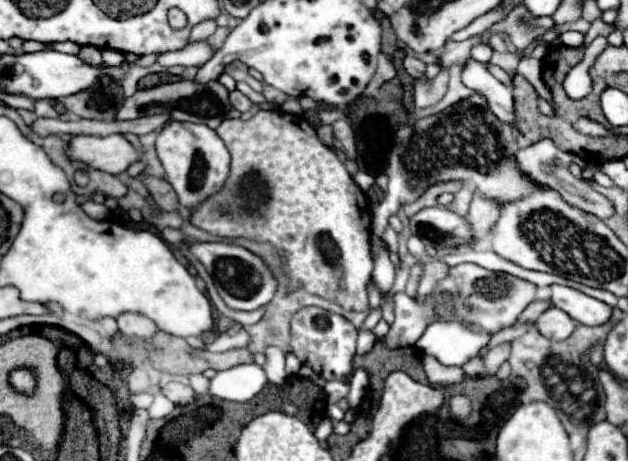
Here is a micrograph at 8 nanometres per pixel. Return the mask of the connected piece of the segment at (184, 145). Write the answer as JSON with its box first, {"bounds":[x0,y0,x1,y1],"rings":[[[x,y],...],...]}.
{"bounds":[157,121,229,209],"rings":[[[169,121],[157,137],[157,155],[167,173],[167,181],[177,193],[179,205],[185,209],[197,209],[199,203],[215,195],[215,191],[221,191],[229,175],[229,151],[207,125]]]}

